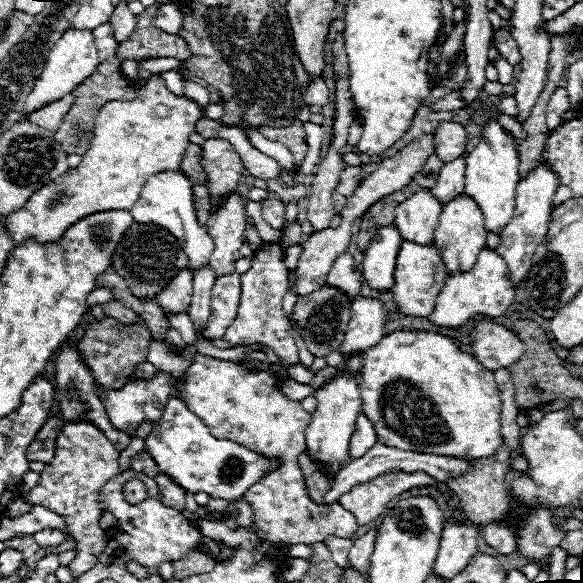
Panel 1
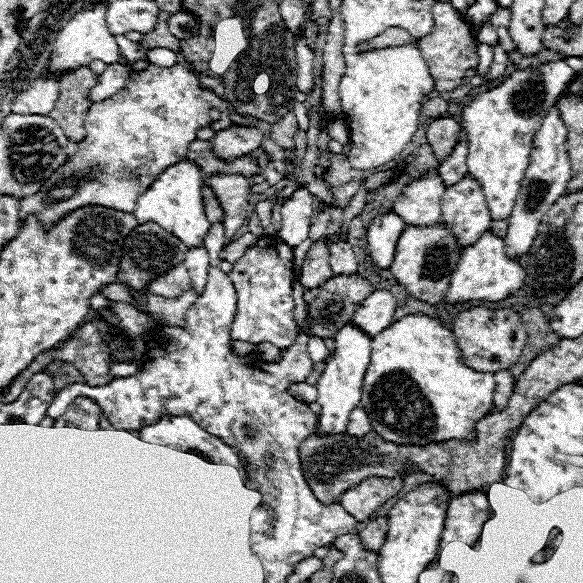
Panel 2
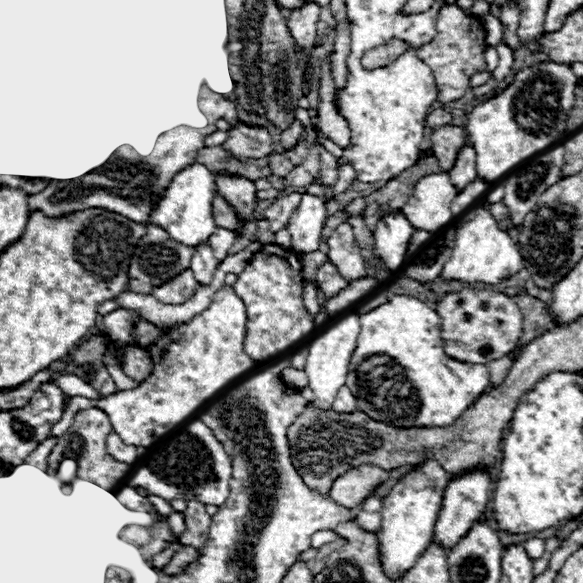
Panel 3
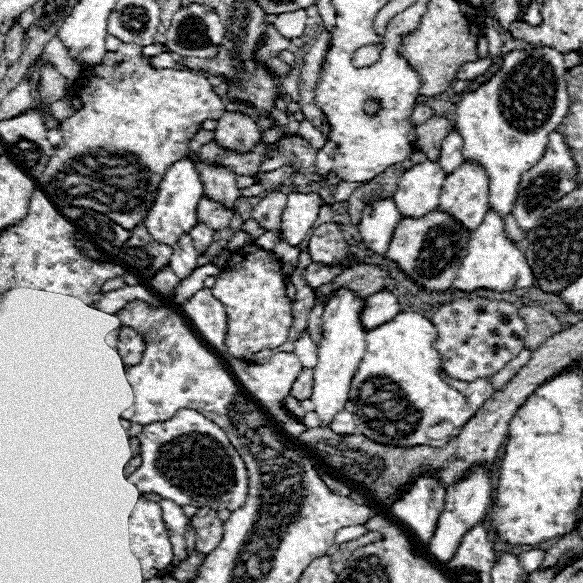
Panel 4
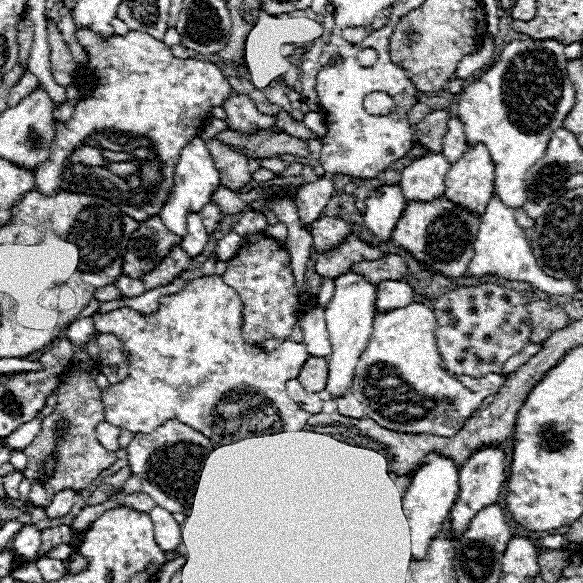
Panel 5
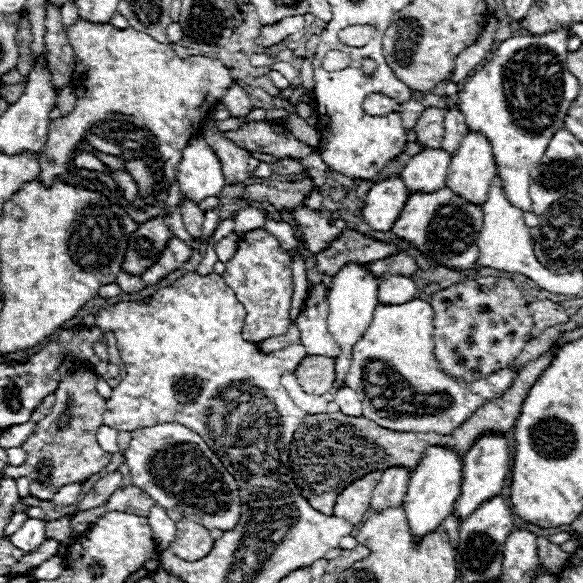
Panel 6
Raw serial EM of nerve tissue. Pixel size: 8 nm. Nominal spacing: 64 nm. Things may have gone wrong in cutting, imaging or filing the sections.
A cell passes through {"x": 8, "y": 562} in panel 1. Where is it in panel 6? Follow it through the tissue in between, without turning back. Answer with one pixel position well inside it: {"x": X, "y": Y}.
{"x": 33, "y": 533}

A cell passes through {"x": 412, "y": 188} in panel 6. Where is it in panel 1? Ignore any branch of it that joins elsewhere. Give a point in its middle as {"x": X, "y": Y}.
{"x": 418, "y": 216}

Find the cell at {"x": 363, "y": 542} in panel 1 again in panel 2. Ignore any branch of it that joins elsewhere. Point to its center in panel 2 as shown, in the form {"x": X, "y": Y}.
{"x": 375, "y": 535}

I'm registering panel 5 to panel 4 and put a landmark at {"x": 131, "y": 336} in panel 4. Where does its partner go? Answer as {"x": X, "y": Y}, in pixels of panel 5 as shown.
{"x": 122, "y": 346}

